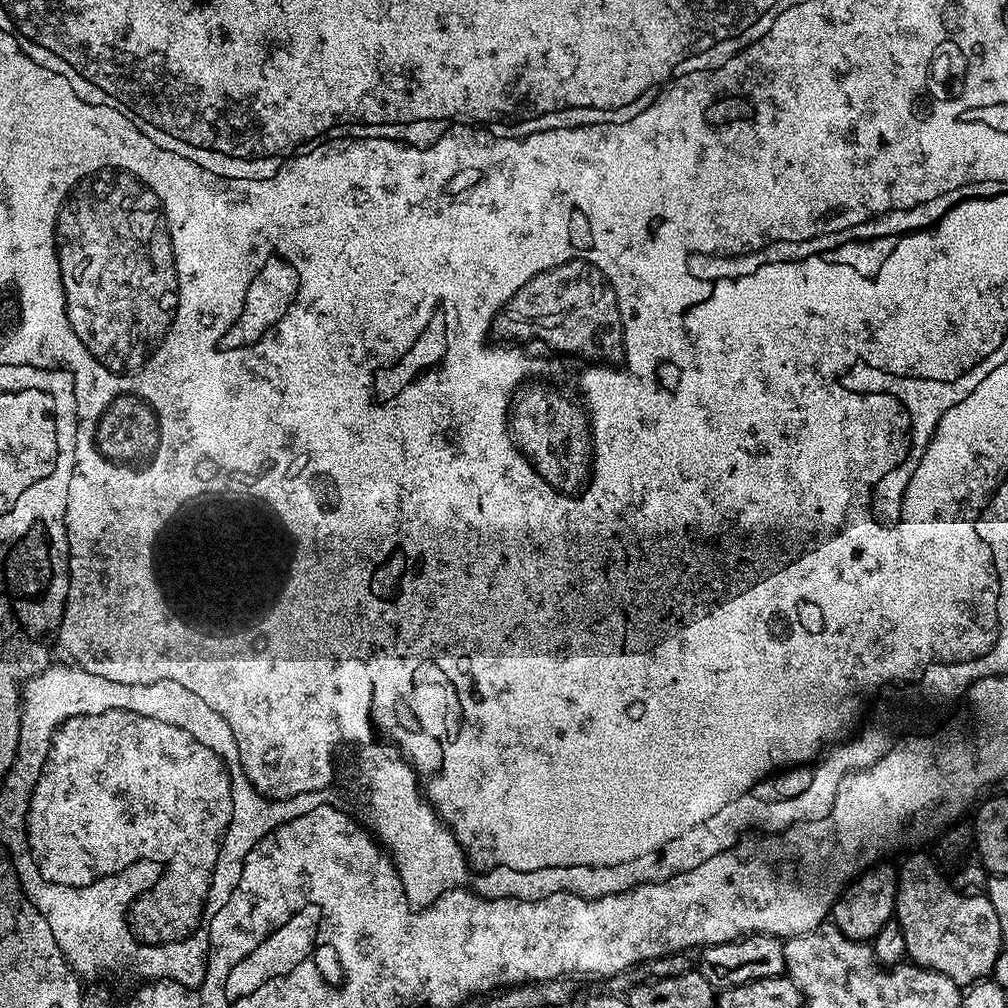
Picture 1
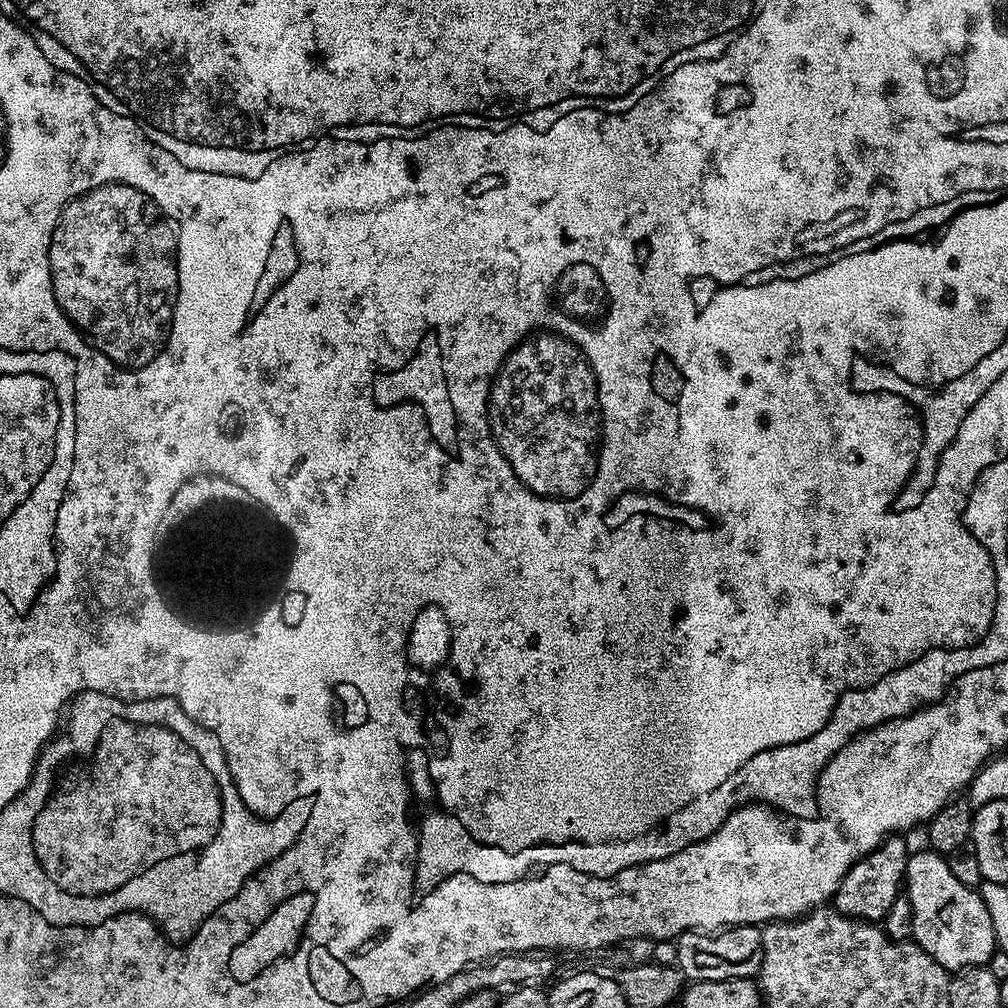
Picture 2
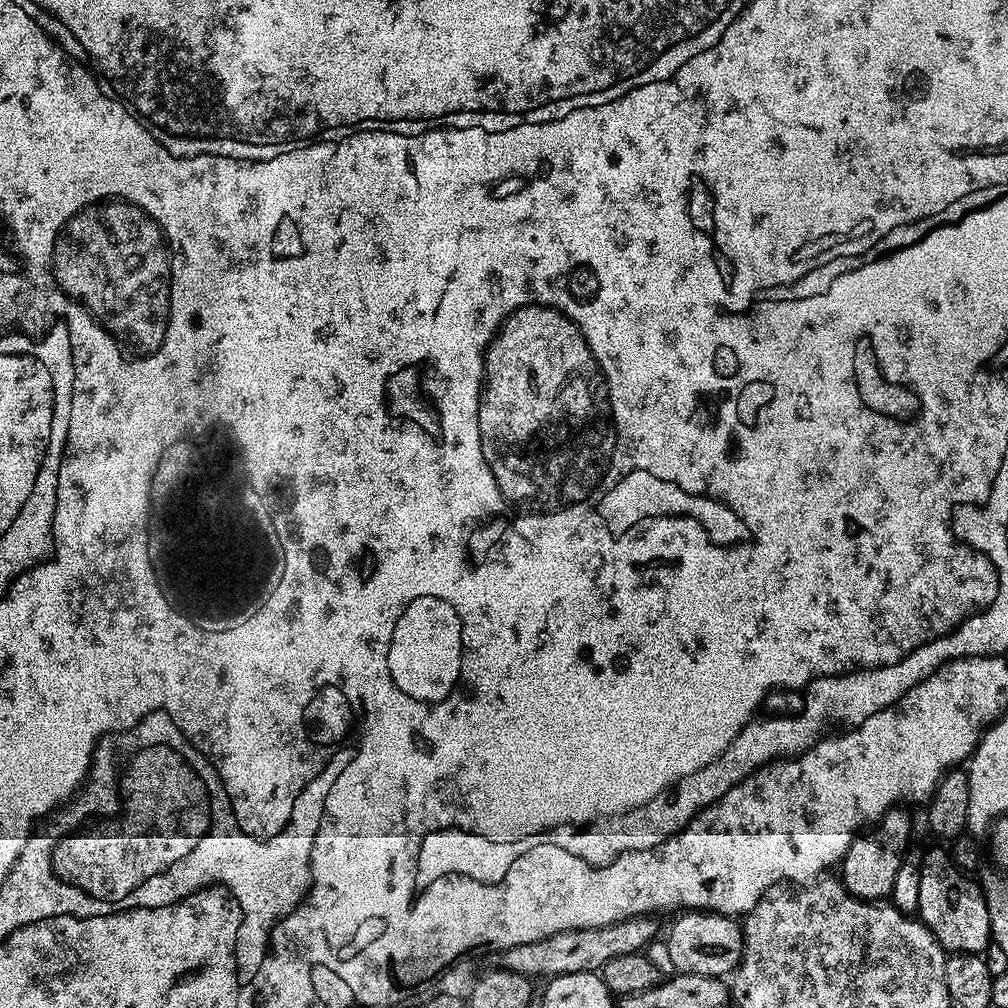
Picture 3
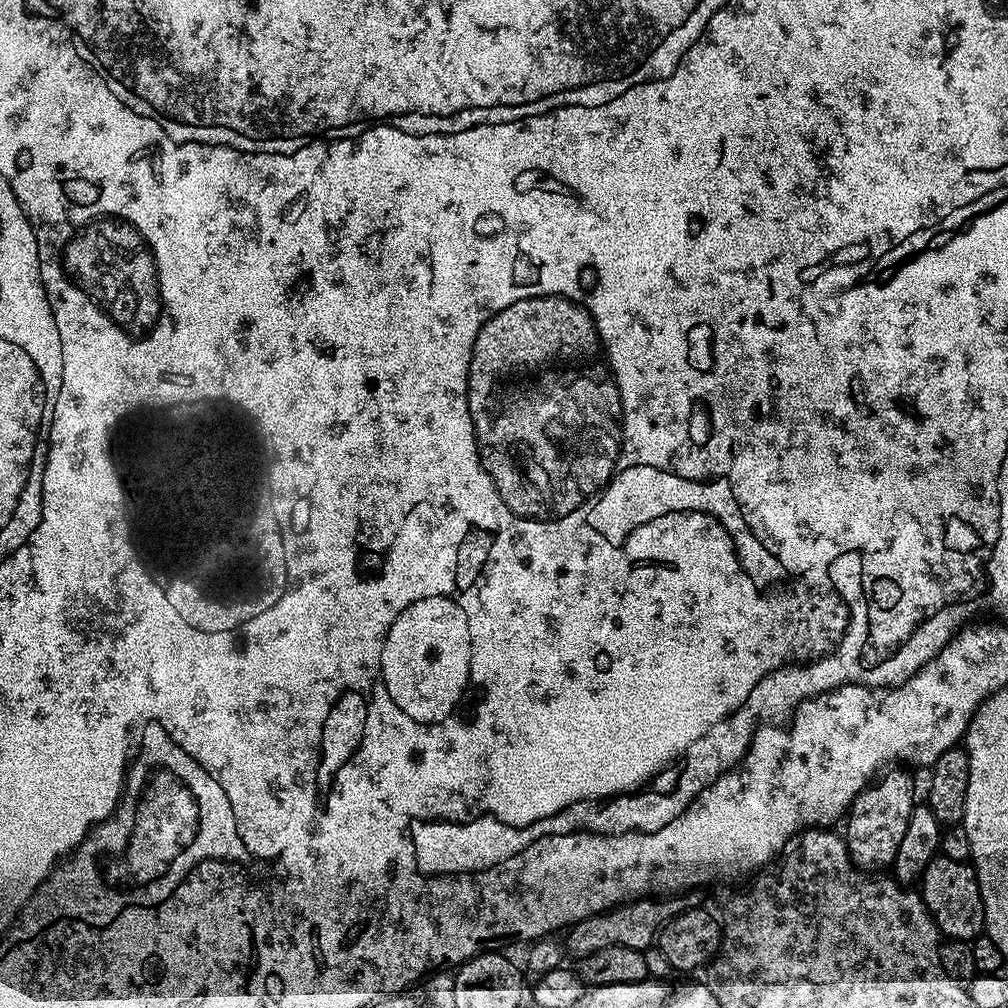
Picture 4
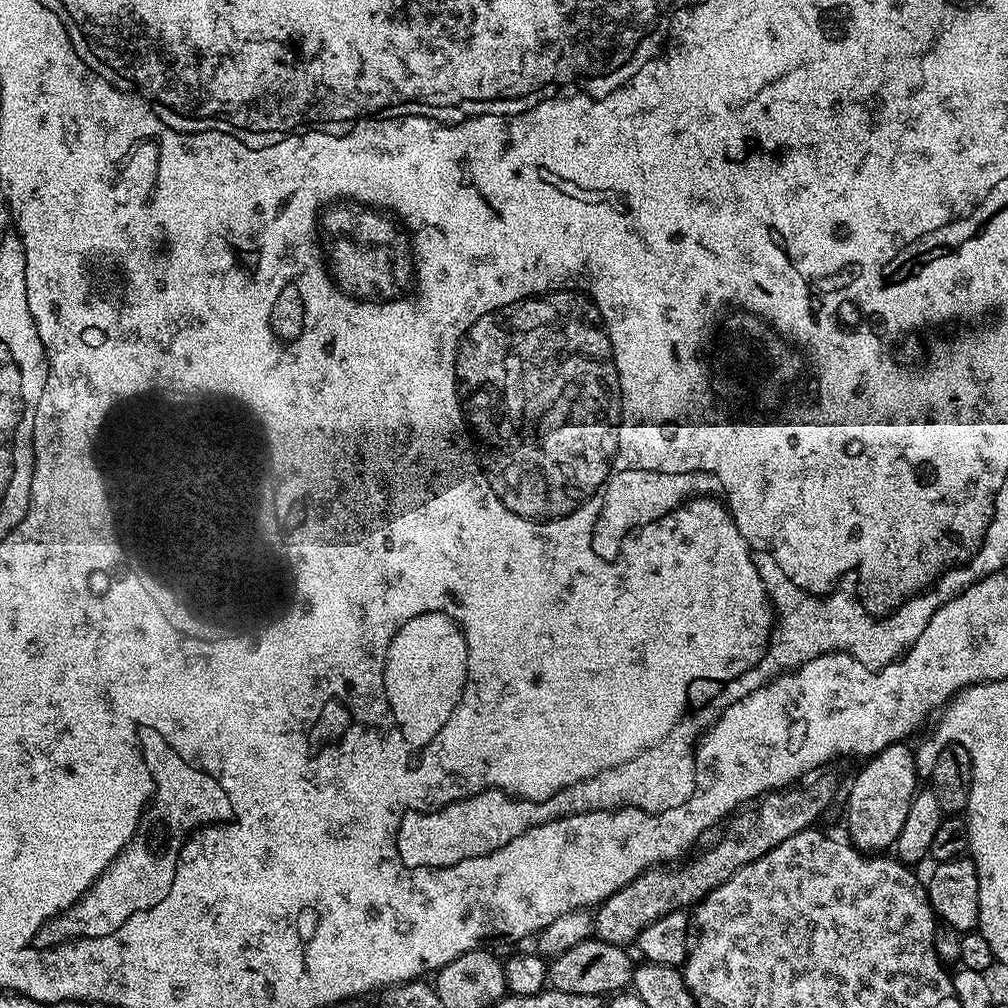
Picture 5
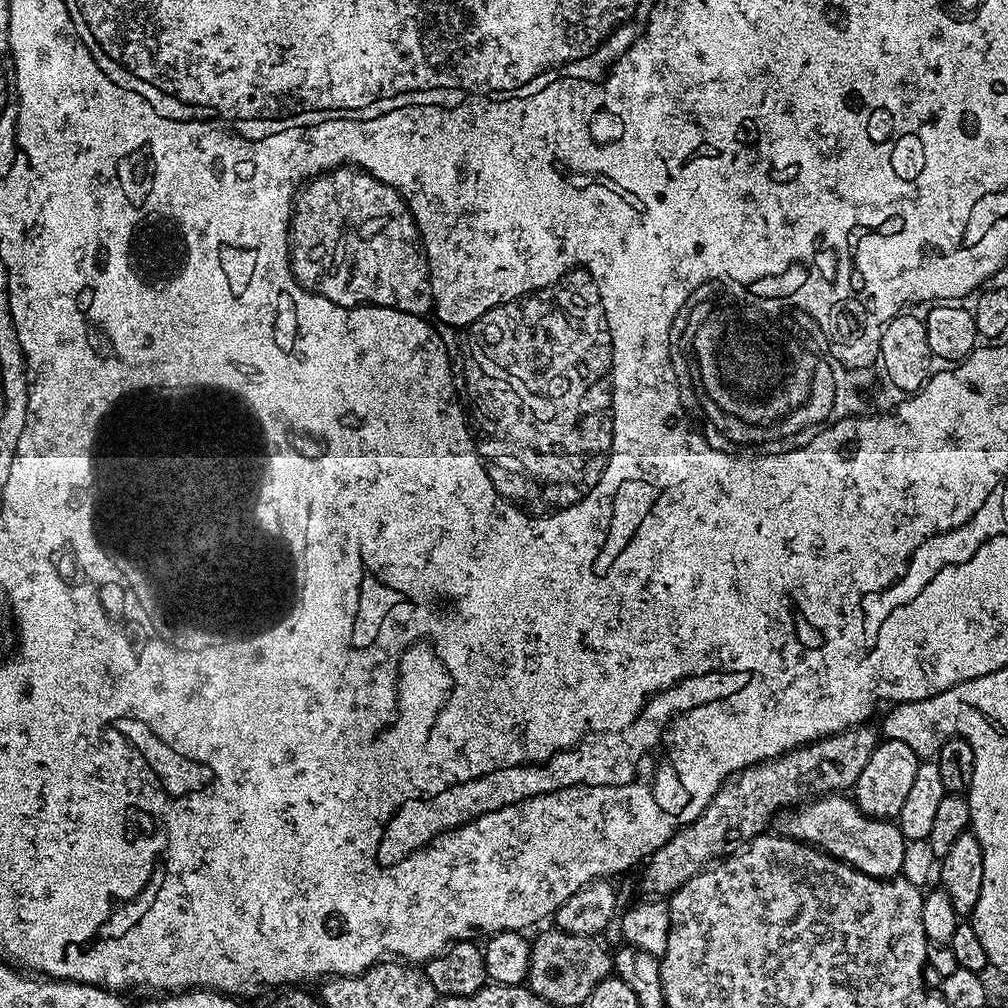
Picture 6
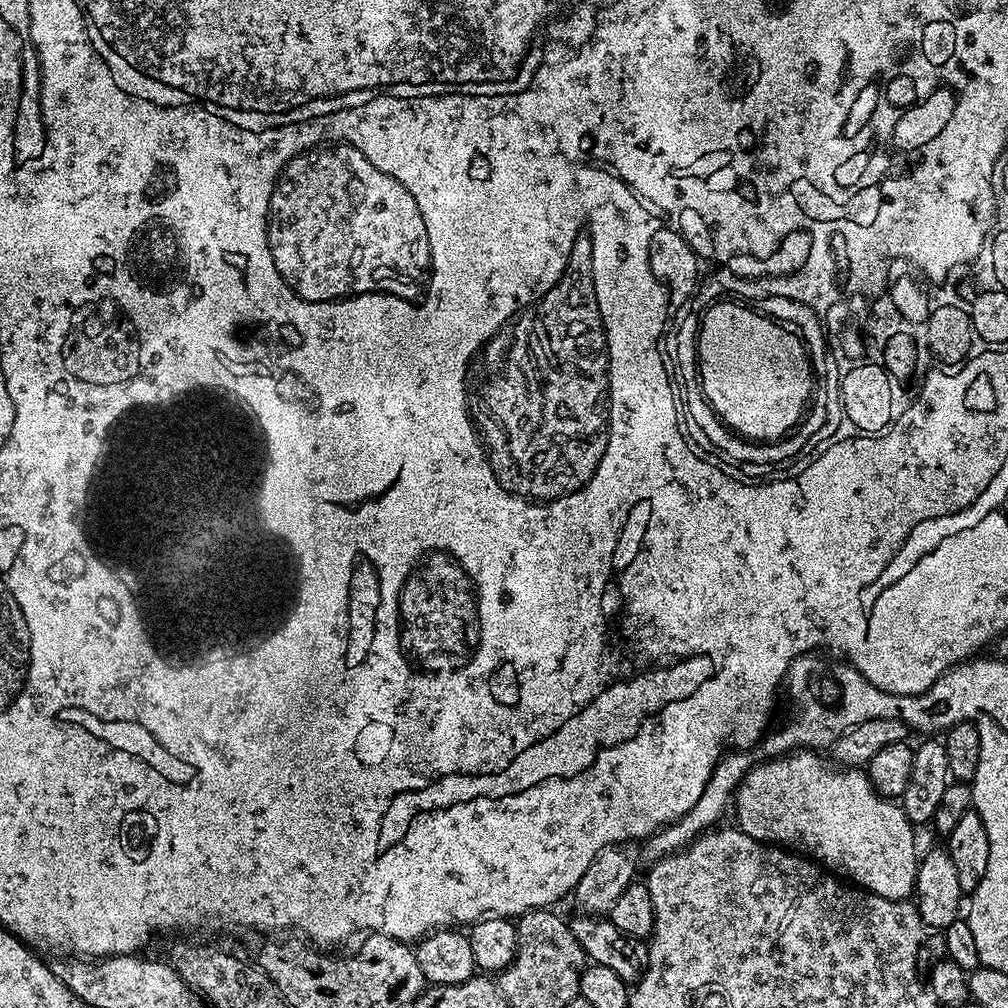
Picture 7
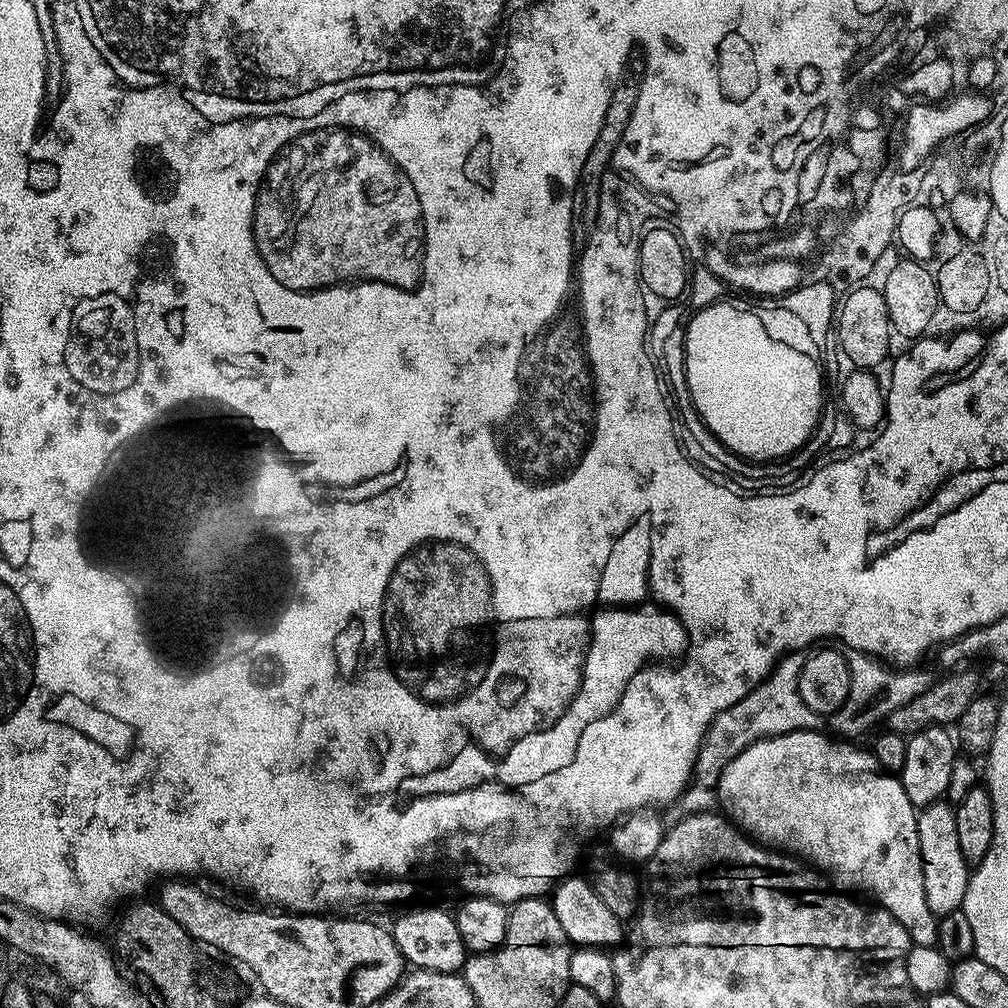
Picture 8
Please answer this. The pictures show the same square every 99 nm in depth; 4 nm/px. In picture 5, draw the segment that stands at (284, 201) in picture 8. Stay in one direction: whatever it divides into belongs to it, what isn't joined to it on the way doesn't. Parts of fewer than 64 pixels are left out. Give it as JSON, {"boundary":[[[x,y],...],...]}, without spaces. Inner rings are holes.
{"boundary":[[[336,202],[323,213],[322,232],[328,235],[326,263],[341,292],[358,300],[379,302],[403,297],[404,291],[413,287],[410,240],[391,215],[355,202]]]}

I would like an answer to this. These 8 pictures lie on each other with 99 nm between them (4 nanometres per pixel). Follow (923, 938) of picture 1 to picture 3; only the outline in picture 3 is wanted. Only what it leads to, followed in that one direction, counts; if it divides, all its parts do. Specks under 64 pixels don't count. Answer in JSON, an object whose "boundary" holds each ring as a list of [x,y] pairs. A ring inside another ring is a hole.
{"boundary":[[[932,848],[923,853],[922,882],[920,884],[918,918],[934,934],[945,953],[983,953],[990,943],[992,923],[988,904],[979,883],[971,884],[969,877],[952,863],[949,853]]]}

